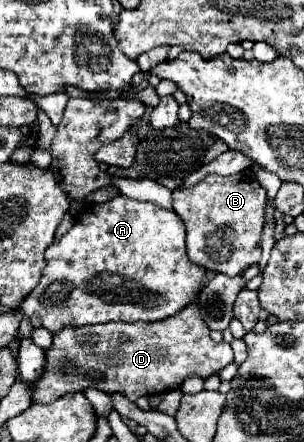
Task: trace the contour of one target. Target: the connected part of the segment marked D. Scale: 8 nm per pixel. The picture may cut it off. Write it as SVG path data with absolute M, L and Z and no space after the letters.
M193 301L183 313L155 321L155 323L103 323L103 325L85 325L85 327L67 327L53 335L53 347L47 353L47 365L43 377L35 383L35 403L51 403L67 393L83 391L85 387L95 387L103 393L119 391L127 399L135 401L141 395L157 395L163 391L177 389L187 377L199 375L207 379L213 373L219 373L229 363L233 363L233 349L227 341L215 343L209 337L209 327L199 315L199 305Z

